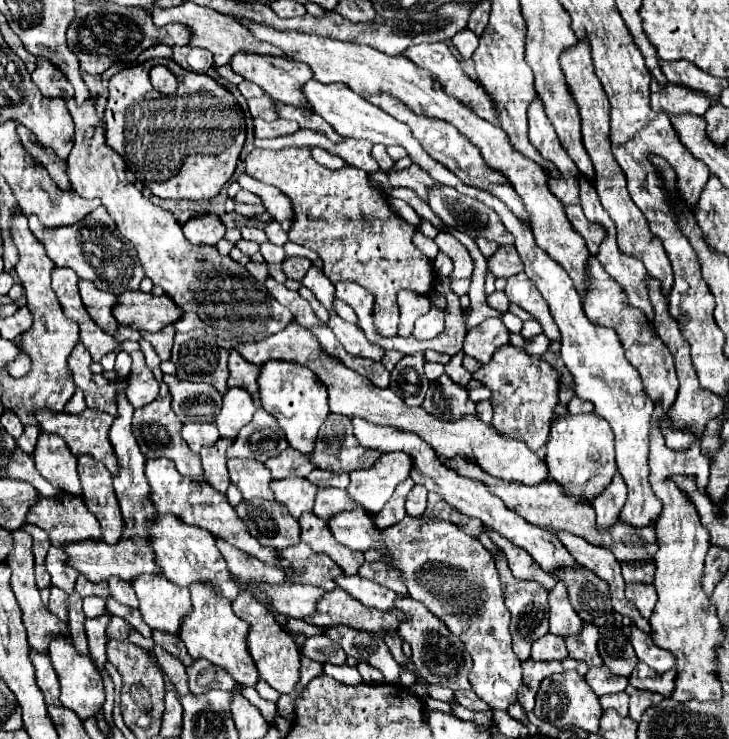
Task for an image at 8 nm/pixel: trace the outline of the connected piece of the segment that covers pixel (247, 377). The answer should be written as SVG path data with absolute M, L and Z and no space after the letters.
M230 350L230 360L228 360L228 368L230 368L230 378L228 378L228 388L244 388L250 394L258 392L258 368L246 360L242 360L242 356L236 350Z

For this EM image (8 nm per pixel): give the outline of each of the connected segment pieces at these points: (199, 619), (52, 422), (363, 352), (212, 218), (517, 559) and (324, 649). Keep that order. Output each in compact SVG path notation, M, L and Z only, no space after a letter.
M192 584L190 594L192 594L192 612L190 616L186 616L180 628L180 638L186 644L188 654L194 660L204 658L224 668L240 686L256 686L260 676L246 642L250 624L234 614L232 604L228 600L222 600L222 596L214 596L214 592L210 592L210 588L206 588L204 584Z
M86 408L82 414L66 414L66 412L52 412L52 410L38 410L36 412L36 418L38 418L38 424L44 432L52 432L52 434L60 434L64 438L64 442L68 444L68 448L72 450L74 456L92 456L100 462L104 462L104 466L110 470L112 476L118 474L118 458L114 454L114 448L110 444L110 438L108 438L108 432L110 432L110 426L114 422L114 418L106 412L98 412L98 410L90 410Z
M330 310L328 326L332 328L332 332L334 332L336 338L342 342L342 346L346 348L348 354L364 356L364 358L370 358L370 360L382 360L382 348L376 346L376 344L370 344L370 342L366 340L364 332L362 332L358 326L348 324L348 322L342 320L334 310Z
M200 214L190 218L184 226L184 236L192 242L192 244L218 244L224 238L224 224L220 222L220 218L216 214Z
M488 530L490 540L506 554L510 570L516 578L520 580L536 580L540 582L544 588L552 590L556 580L550 572L544 572L542 568L538 568L538 564L534 564L534 560L530 560L530 556L526 556L526 552L522 552L522 548L514 548L514 544L510 544L510 540L506 540L504 536L500 536L494 530Z
M312 636L306 638L302 654L316 660L316 662L332 662L332 664L344 664L346 662L346 652L328 636Z

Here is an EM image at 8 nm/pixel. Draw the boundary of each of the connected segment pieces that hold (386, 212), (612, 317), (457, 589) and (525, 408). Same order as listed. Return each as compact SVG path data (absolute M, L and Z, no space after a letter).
M304 146L304 148L282 148L282 150L258 150L258 148L256 148L256 150L252 150L252 152L248 154L248 158L246 158L246 172L248 172L250 176L254 176L254 178L266 182L266 184L276 186L280 192L284 192L284 194L290 198L292 208L294 208L294 220L292 220L292 226L290 226L290 232L288 232L290 242L296 242L296 244L300 244L300 246L306 246L306 248L314 250L314 252L322 258L322 262L324 262L324 274L326 274L334 284L336 284L338 280L352 280L352 282L358 282L360 286L364 286L364 288L374 296L374 312L372 312L372 314L374 314L374 326L376 326L376 330L378 330L382 336L396 336L396 328L398 328L398 304L396 304L396 294L398 294L398 290L414 290L416 294L428 294L428 292L432 292L432 288L436 286L436 272L434 272L432 262L412 244L412 236L414 236L414 232L416 232L416 226L408 224L406 220L398 218L396 212L392 212L392 208L390 208L390 204L388 204L386 192L384 192L384 190L378 190L378 188L368 180L368 174L362 172L362 170L358 170L358 168L344 166L344 168L340 168L340 170L328 170L328 168L320 166L320 164L312 158L310 148L306 148L306 146Z
M592 256L590 262L592 264L588 266L588 292L582 300L586 316L590 318L590 322L612 328L618 334L618 338L626 350L626 358L642 376L646 396L662 410L668 410L674 404L674 398L678 392L674 362L672 362L668 348L650 330L650 324L646 324L646 316L642 316L642 312L634 312L634 308L626 308L626 304L622 304L622 288L618 288L618 284L614 284L614 280L610 280L610 276L606 276L606 272L598 264L598 260Z
M362 508L338 512L326 522L332 536L352 550L386 548L388 556L394 558L392 566L406 576L408 594L422 602L466 644L474 660L470 672L474 692L492 710L508 710L516 704L516 692L522 686L522 666L512 652L510 612L504 606L494 560L478 538L466 534L452 522L424 516L406 516L388 528L386 536L378 536L376 526Z
M506 344L506 348L498 348L498 352L494 352L490 364L474 372L474 378L492 392L492 424L498 430L510 432L510 436L520 436L520 440L524 440L534 452L548 442L550 422L558 404L558 374L548 362L532 358L520 348Z

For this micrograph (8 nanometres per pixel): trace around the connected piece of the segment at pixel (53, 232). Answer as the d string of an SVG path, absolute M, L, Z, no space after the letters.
M98 206L92 210L86 218L82 218L80 226L60 226L60 228L44 228L38 224L34 216L30 220L30 230L34 236L44 244L50 260L56 262L56 266L70 266L82 280L90 280L96 284L98 290L102 292L112 292L114 296L128 292L128 290L138 290L140 280L144 278L142 266L138 264L138 256L134 252L134 246L114 228L114 222L106 208Z

